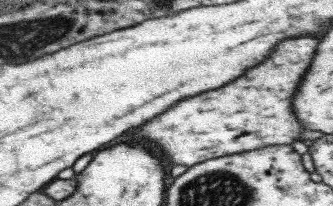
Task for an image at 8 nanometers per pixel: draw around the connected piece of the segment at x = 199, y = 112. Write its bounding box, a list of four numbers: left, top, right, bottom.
[133,38,315,167]

